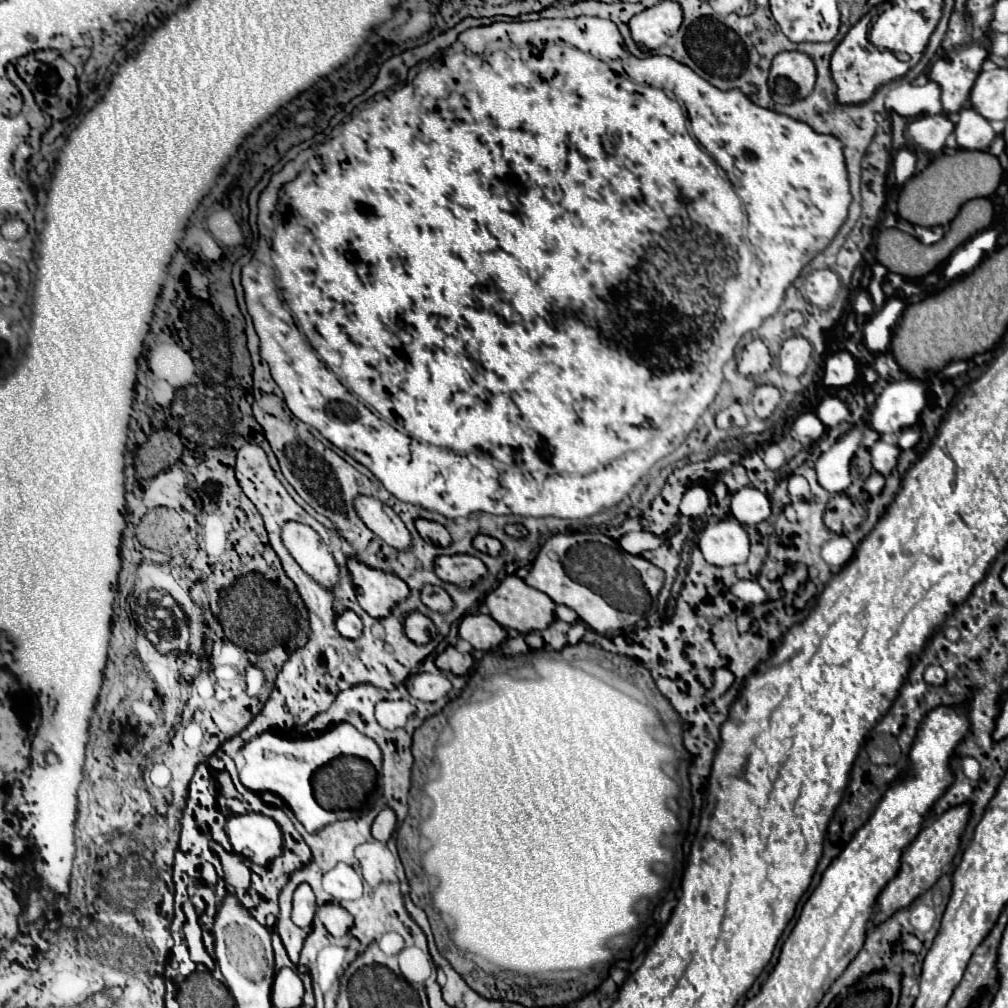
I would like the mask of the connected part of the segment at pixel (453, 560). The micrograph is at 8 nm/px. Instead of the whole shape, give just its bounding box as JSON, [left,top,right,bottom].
[435,554,487,588]

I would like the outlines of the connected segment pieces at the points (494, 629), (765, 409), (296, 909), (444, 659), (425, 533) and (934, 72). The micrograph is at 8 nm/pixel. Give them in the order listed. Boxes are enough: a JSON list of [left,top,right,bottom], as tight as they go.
[[459,614,507,650],[753,386,779,420],[293,884,317,930],[435,646,473,676],[415,520,451,546],[929,42,987,116]]

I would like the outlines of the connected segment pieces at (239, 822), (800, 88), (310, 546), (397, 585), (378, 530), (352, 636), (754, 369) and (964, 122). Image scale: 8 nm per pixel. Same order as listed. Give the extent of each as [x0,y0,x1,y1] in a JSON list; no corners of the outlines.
[[227,814,283,866],[769,52,815,98],[281,522,339,590],[349,560,409,618],[355,496,411,552],[337,610,363,640],[739,340,771,376],[955,108,995,150]]

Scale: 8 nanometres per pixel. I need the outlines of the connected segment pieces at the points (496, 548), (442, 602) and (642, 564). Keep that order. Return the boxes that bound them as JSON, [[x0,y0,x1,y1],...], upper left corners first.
[[473,534,503,556],[421,584,453,612],[625,554,663,601]]

